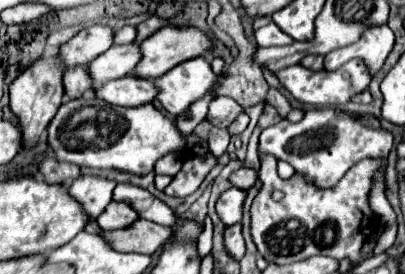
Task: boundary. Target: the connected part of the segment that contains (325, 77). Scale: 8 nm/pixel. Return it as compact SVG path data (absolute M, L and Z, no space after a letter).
M350 60L342 68L338 68L334 72L330 72L330 70L314 72L310 68L294 64L294 66L288 66L288 68L280 70L280 72L276 72L276 78L302 104L308 104L308 106L344 106L354 94L368 88L368 84L372 80L372 72L362 60Z

